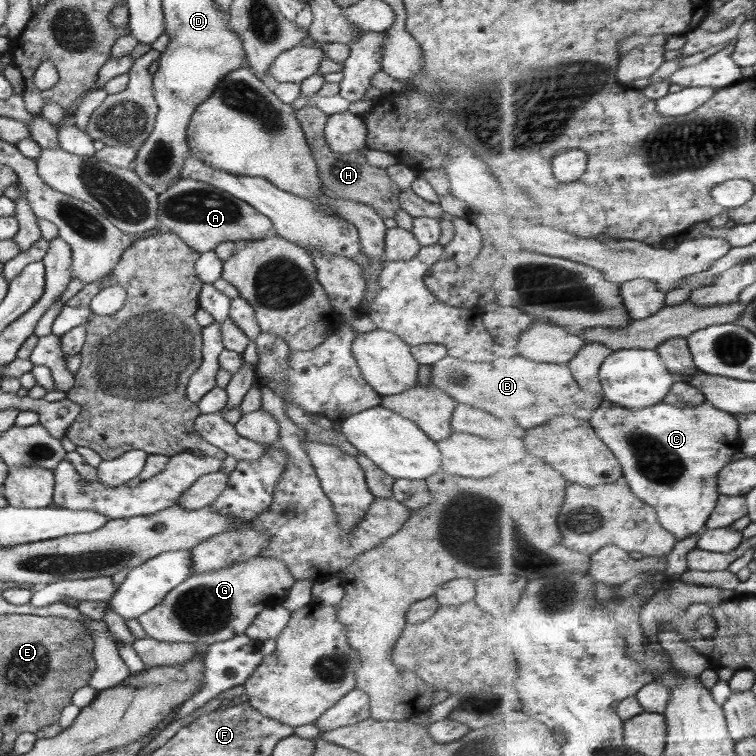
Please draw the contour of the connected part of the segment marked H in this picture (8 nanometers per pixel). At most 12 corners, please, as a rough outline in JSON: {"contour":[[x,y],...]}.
{"contour":[[294,114],[323,189],[372,207],[383,219],[401,210],[401,190],[361,151],[332,151],[329,115]]}

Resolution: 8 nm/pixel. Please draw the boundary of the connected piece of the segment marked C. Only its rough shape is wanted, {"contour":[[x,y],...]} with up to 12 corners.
{"contour":[[710,402],[590,422],[680,541],[703,531],[740,420]]}

